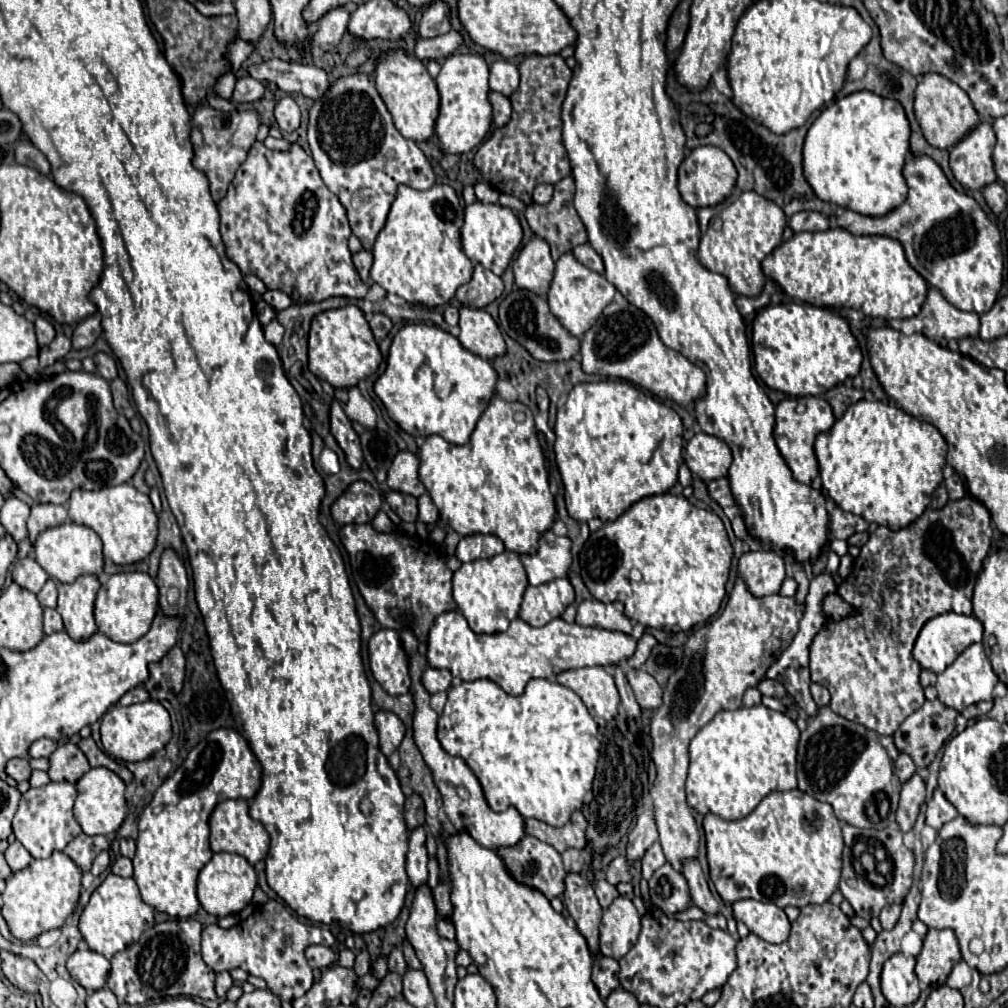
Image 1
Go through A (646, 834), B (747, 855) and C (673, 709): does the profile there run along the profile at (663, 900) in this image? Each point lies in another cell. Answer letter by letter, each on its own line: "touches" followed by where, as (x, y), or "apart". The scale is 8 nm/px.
A: apart
B: apart
C: touches (674, 868)

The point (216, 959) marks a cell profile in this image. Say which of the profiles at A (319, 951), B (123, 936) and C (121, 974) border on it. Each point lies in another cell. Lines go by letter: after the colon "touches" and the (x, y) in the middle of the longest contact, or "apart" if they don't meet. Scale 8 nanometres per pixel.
A: touches (310, 946)
B: apart
C: touches (201, 952)

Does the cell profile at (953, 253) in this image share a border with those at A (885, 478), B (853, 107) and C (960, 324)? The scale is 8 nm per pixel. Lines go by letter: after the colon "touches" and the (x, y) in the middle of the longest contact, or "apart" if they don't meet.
A: apart
B: touches (889, 210)
C: touches (952, 304)

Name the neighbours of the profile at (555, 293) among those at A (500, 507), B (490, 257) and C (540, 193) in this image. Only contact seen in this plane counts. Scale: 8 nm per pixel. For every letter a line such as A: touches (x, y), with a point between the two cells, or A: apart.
A: apart
B: apart
C: apart

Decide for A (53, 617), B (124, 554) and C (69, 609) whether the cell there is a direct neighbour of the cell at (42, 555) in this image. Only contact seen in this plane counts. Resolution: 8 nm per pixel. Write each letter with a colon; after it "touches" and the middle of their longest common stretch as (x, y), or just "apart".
A: apart
B: touches (94, 532)
C: touches (79, 576)

